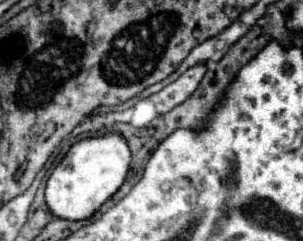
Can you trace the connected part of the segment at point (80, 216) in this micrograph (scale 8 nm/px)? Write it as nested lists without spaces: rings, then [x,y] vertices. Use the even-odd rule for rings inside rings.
[[[120,134],[86,138],[74,144],[46,182],[46,204],[62,220],[88,220],[122,186],[130,166],[130,150]]]

